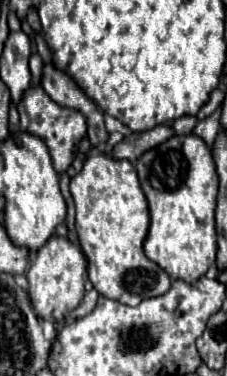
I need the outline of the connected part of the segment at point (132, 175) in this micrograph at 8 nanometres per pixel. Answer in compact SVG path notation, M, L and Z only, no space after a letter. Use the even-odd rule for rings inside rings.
M92 148L82 172L70 180L70 192L76 204L78 240L88 258L88 278L94 288L112 300L120 300L126 290L140 300L166 294L172 286L170 276L144 254L150 212L136 168L126 160L112 160Z

